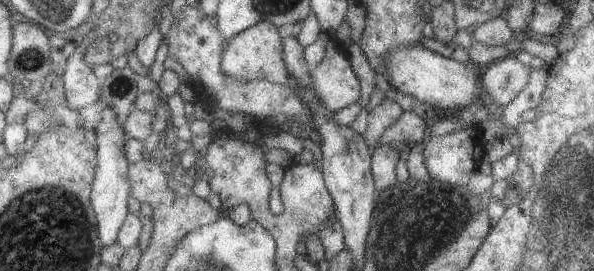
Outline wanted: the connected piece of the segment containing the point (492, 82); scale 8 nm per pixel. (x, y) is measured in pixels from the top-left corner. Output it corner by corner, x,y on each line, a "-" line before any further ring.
506,56
504,60
500,58
482,70
482,92
486,92
494,104
508,106
528,84
530,72
532,68
520,64
514,56

